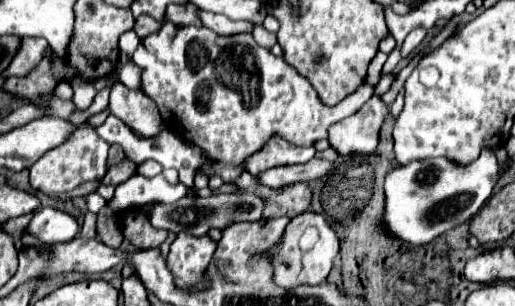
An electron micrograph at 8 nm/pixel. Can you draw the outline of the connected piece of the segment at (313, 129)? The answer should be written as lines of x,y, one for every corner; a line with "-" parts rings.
168,21
162,23
160,31
140,39
140,45
132,55
132,61
142,69
140,89
158,105
166,125
182,137
186,137
190,143
204,149
208,157
214,161
214,165
204,165
202,169
208,175
218,173
224,179
224,183
234,181
242,173
242,163
250,155
260,151
270,137
280,135
282,139
294,145
310,147
314,141
326,139
328,127
332,123
338,123
350,113
356,113
374,93
374,89
368,83
364,83
356,93
352,93
338,105
328,107
318,99
308,79
304,79
302,75
298,77
296,69
292,69
282,57
274,57
268,49
260,47
250,33
220,37
206,27
180,27

